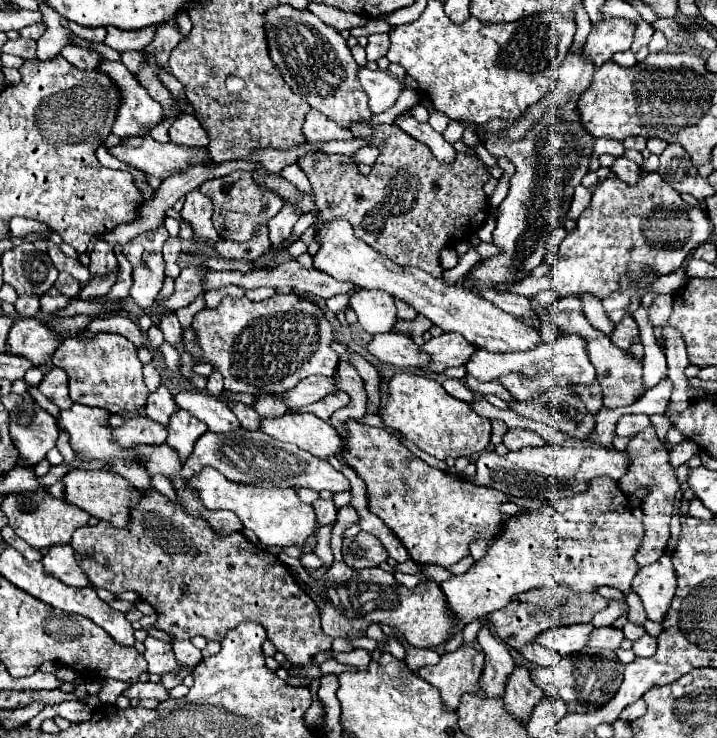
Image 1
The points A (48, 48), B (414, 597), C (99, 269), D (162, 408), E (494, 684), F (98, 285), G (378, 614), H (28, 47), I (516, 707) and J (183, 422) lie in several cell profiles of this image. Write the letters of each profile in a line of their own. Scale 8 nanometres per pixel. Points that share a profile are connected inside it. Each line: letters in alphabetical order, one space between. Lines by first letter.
A
B G
C
D
E
F
H
I
J

